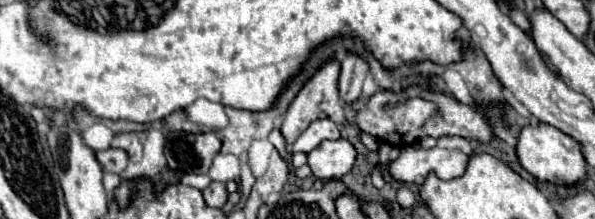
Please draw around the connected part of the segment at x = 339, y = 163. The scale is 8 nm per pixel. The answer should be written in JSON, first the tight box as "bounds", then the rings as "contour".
{"bounds":[307,139,355,181],"contour":[[[347,139],[323,141],[309,153],[307,165],[311,167],[311,173],[321,181],[341,179],[351,171],[355,155],[355,147]]]}

